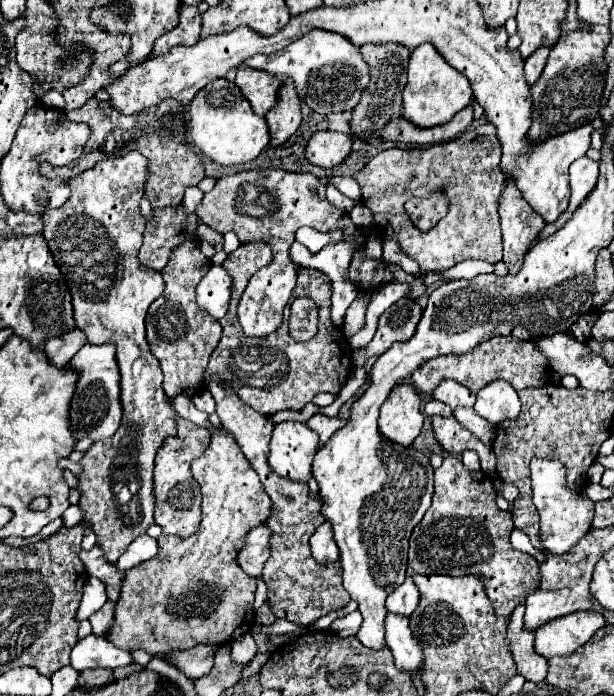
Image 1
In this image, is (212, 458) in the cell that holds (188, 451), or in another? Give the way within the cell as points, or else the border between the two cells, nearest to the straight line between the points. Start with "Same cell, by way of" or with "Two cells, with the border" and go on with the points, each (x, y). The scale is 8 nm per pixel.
Two cells, with the border (192, 535), (197, 532), (202, 520), (202, 496), (199, 483), (193, 478), (191, 464), (207, 450), (212, 440), (212, 433)

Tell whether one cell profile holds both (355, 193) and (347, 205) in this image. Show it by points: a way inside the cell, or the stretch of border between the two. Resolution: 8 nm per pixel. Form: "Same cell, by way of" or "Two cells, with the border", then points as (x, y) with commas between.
Two cells, with the border (329, 181), (336, 186), (341, 194), (353, 200), (356, 205)

